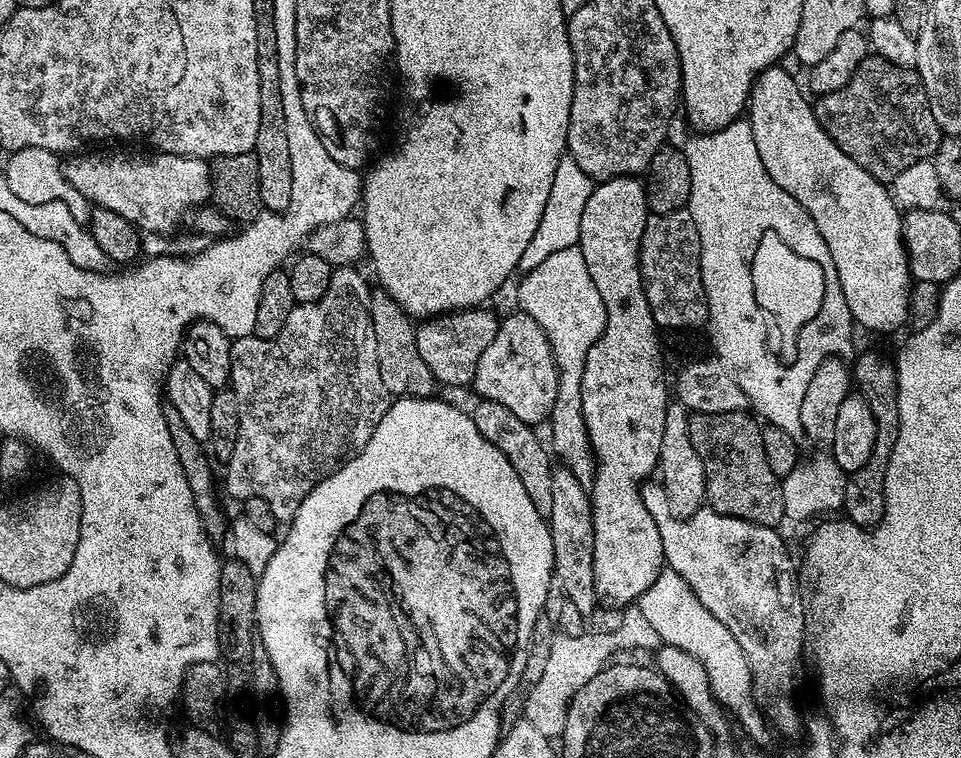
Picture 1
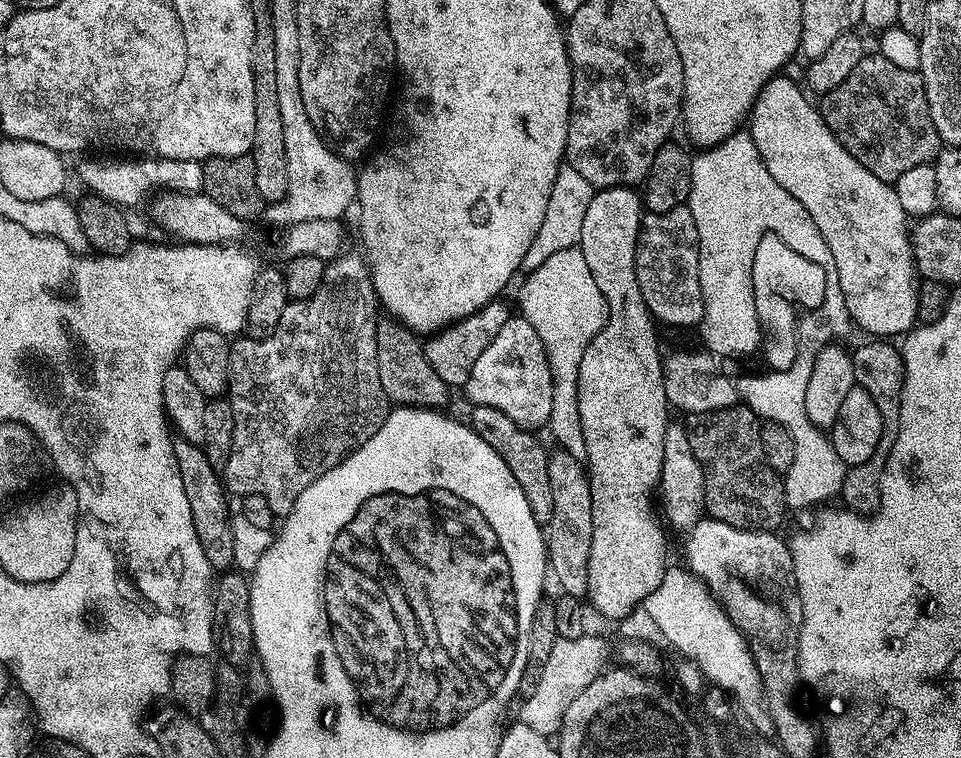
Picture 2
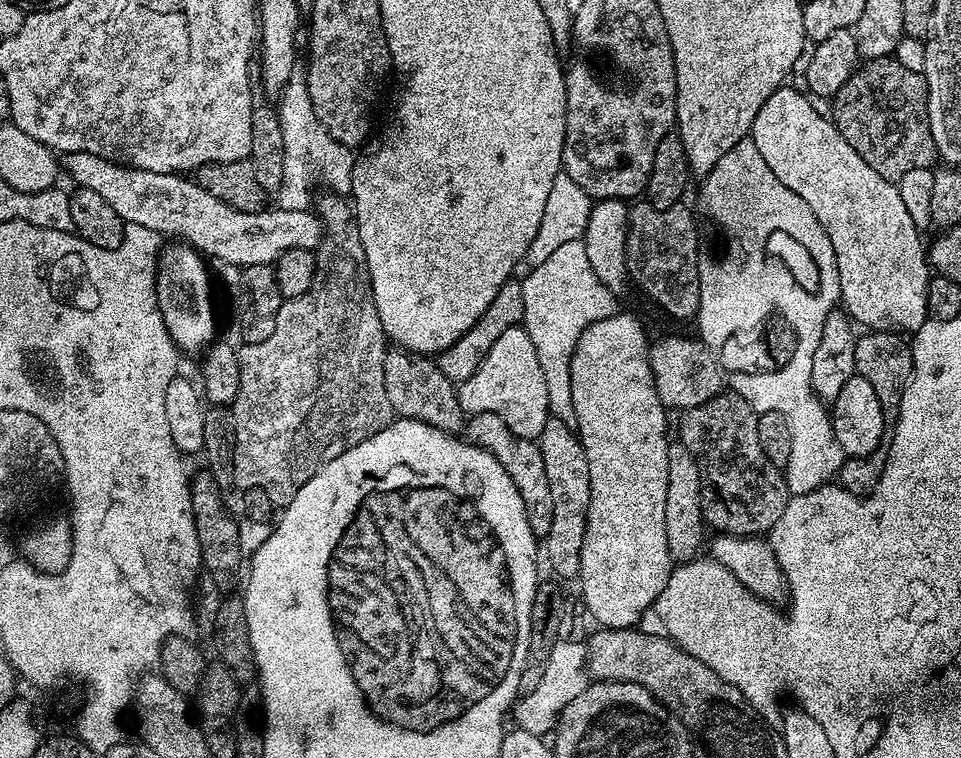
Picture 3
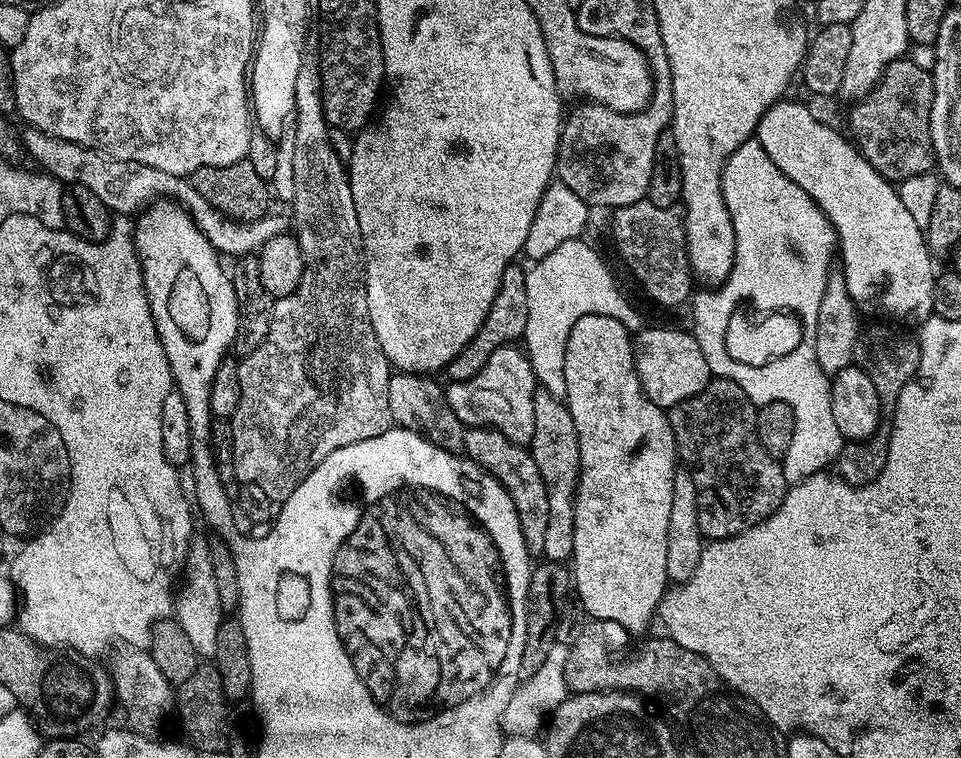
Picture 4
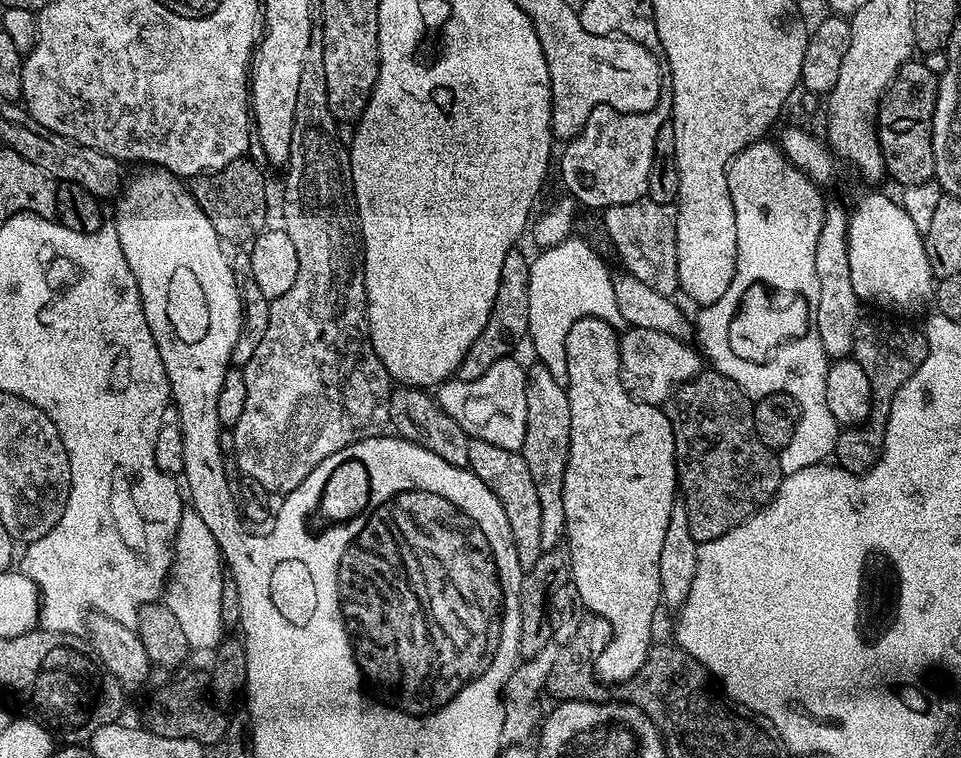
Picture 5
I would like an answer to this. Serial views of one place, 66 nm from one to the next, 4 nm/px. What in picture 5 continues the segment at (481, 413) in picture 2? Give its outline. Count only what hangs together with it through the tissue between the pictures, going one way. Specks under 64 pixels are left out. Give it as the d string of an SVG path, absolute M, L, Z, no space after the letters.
M469 439L468 467L502 502L514 538L514 550L518 550L518 562L525 570L532 568L545 549L542 546L542 502L538 502L538 486L534 486L530 466L526 466L520 452L502 450L502 446L494 446L494 442Z

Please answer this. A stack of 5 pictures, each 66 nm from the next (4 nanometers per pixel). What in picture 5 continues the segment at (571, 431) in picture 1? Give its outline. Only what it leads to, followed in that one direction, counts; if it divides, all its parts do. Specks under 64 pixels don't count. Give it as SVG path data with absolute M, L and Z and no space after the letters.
M569 238L558 246L543 249L537 260L531 261L530 270L530 322L528 336L536 351L539 363L556 380L568 379L566 338L570 326L587 316L596 316L613 325L624 324L622 310L618 310L618 298L614 294L613 273L608 273L604 260L584 240Z

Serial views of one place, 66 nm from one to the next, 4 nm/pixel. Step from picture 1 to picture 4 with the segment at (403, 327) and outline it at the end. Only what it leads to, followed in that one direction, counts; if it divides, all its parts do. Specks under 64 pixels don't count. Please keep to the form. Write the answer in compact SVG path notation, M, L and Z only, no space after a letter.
M396 370L390 378L388 393L393 425L416 432L448 452L459 453L463 449L466 425L450 408L448 393L443 383L440 385L436 378L428 374Z

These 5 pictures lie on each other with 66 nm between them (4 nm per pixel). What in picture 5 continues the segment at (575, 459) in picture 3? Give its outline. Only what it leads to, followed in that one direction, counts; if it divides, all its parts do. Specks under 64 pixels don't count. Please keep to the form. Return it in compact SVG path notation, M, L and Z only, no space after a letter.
M543 366L529 367L528 385L526 386L526 438L522 455L526 466L530 466L530 474L534 477L534 486L538 486L538 502L542 502L542 546L545 548L561 547L565 539L564 527L566 514L562 506L562 482L566 470L566 458L570 446L570 402L567 387L556 380Z

